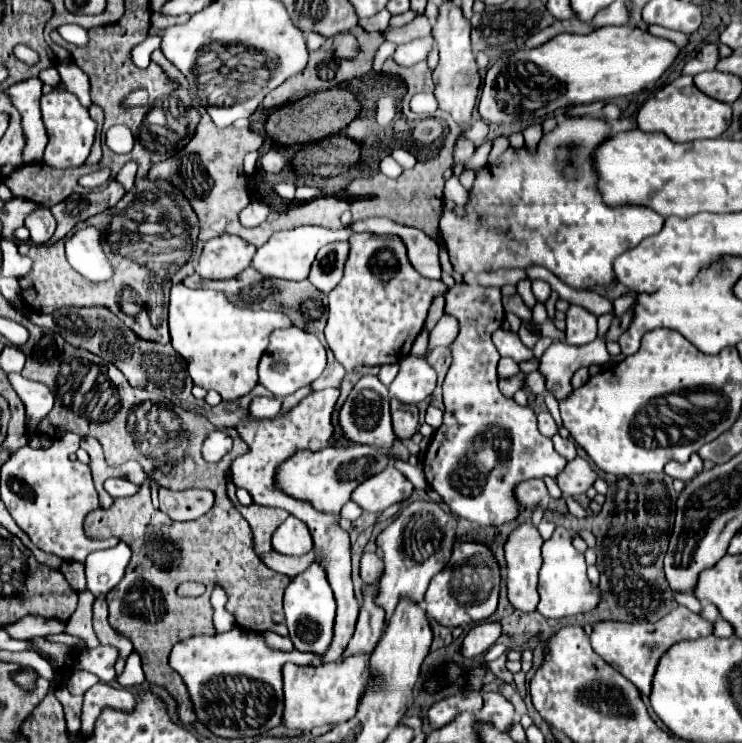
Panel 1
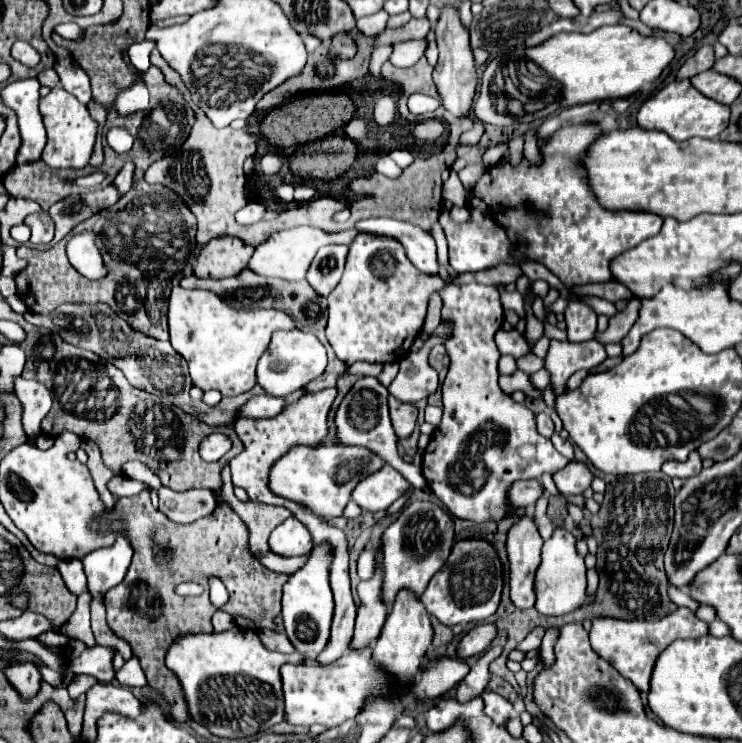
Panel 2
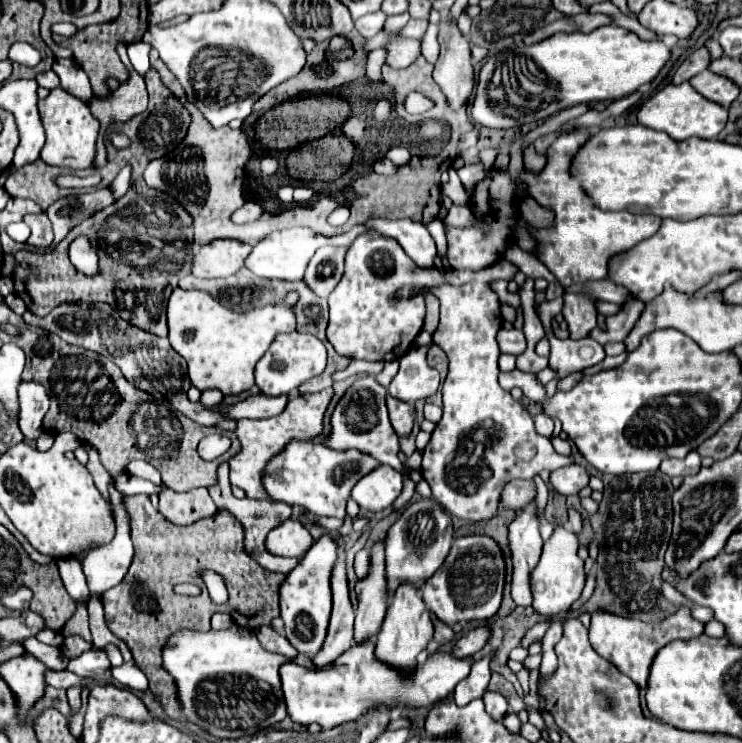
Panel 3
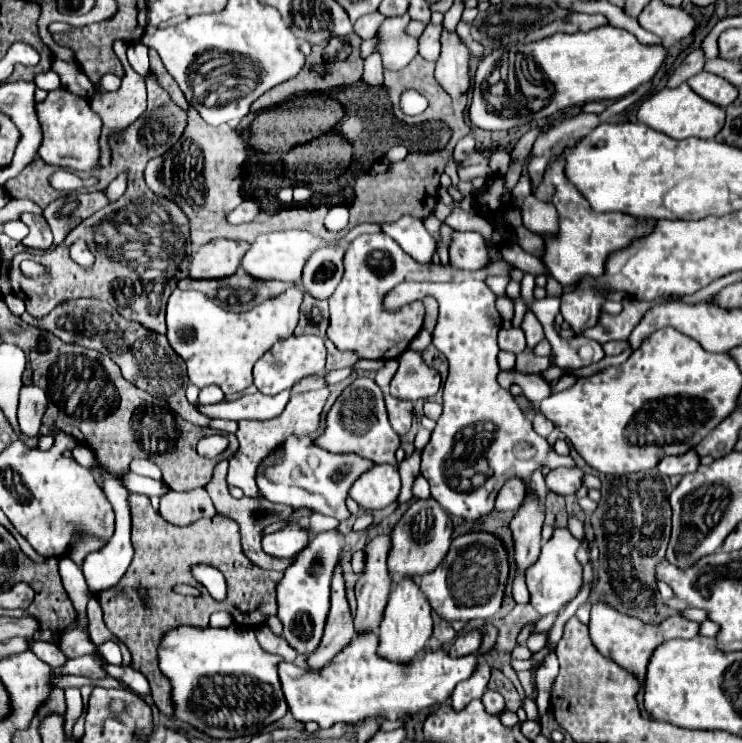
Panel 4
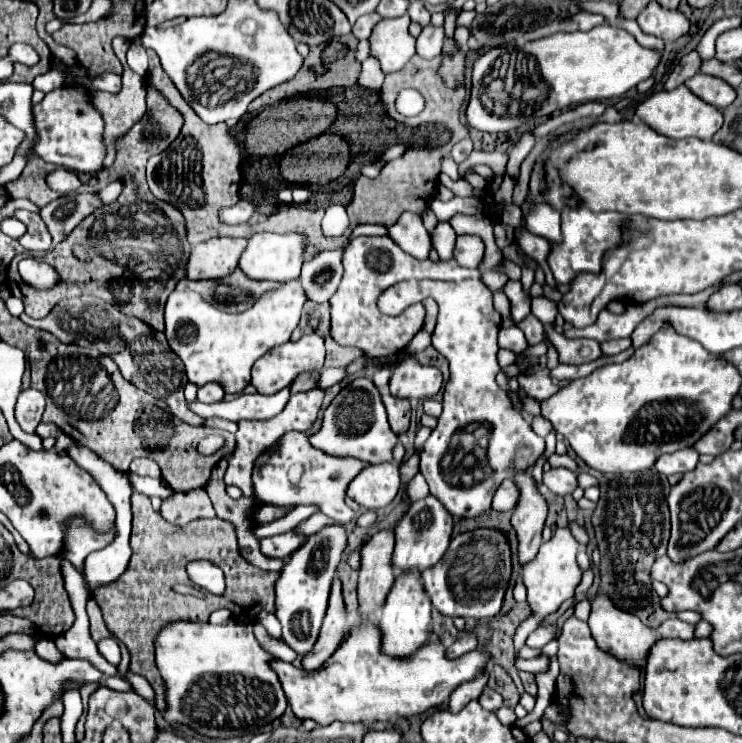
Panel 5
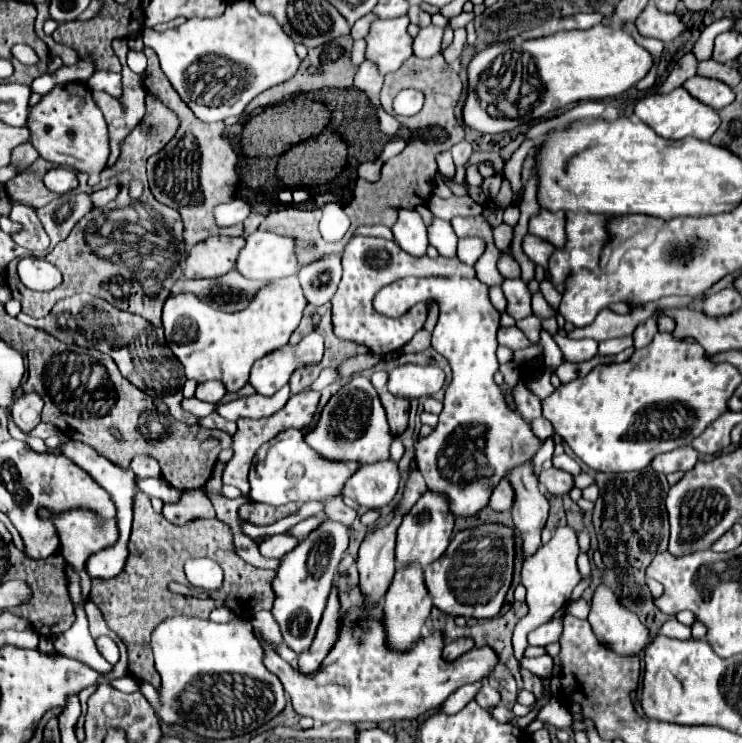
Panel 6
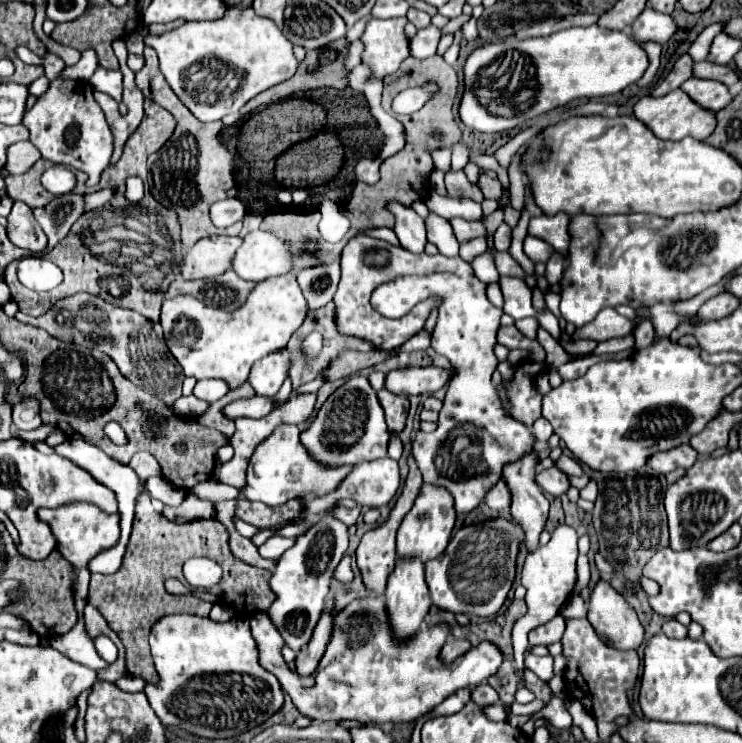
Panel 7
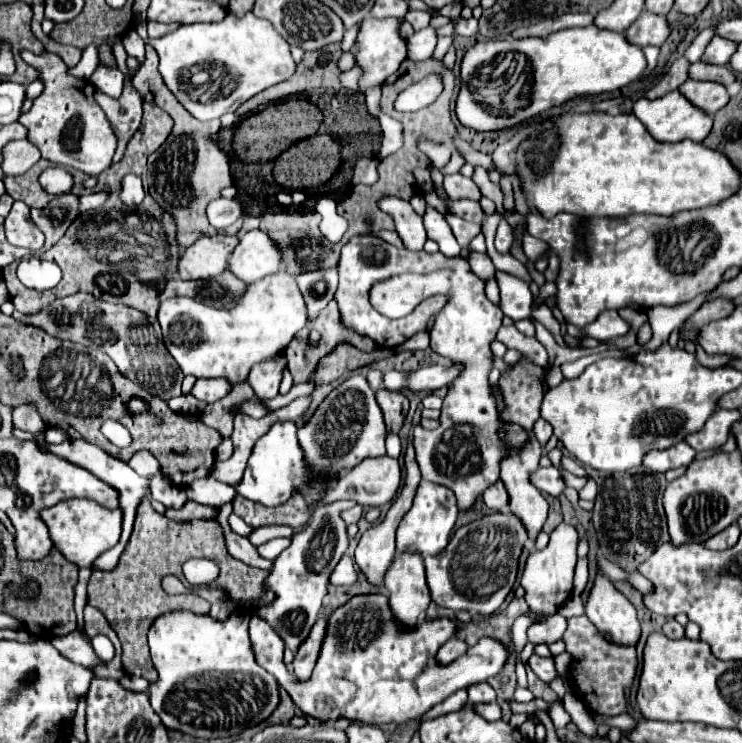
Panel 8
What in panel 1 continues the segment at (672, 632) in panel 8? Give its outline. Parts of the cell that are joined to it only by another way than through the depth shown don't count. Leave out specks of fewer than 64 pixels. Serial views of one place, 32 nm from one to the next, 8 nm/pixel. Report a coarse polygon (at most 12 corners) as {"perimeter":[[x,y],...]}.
{"perimeter":[[678,606],[660,622],[600,622],[592,648],[644,696],[664,652],[714,632]]}

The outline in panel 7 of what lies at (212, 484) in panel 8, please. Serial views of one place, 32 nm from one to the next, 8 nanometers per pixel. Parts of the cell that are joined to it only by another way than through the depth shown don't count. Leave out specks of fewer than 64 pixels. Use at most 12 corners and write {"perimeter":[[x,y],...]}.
{"perimeter":[[200,482],[192,488],[202,500],[210,502],[234,500],[238,488]]}

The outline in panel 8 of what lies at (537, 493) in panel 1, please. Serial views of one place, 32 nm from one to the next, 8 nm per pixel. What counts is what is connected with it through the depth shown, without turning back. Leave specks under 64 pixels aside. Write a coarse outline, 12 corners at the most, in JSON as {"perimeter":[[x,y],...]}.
{"perimeter":[[498,480],[484,492],[488,508],[500,512],[508,508],[508,492]]}

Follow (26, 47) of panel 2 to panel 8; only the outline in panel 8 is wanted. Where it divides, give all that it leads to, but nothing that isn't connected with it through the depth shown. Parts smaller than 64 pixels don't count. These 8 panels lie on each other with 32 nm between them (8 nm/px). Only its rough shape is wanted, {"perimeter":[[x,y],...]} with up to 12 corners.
{"perimeter":[[20,50],[44,92],[20,116],[42,158],[92,178],[116,136],[88,80]]}

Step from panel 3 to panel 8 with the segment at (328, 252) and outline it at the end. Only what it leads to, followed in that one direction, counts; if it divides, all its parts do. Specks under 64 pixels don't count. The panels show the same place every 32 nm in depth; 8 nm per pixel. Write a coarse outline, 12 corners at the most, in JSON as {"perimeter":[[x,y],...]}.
{"perimeter":[[338,268],[296,276],[308,318],[334,298]]}

